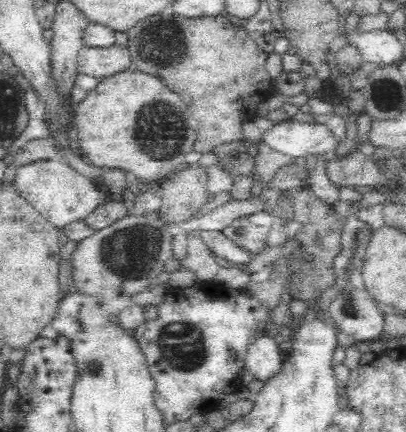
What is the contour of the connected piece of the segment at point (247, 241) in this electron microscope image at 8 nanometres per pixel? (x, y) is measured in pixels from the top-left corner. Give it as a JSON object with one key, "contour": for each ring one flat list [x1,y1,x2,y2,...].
{"contour":[[266,211,258,212,234,220,228,227,222,229,222,233,236,241,238,245,250,249,254,256,257,256,266,248,263,240,272,228,272,222,272,214]]}

